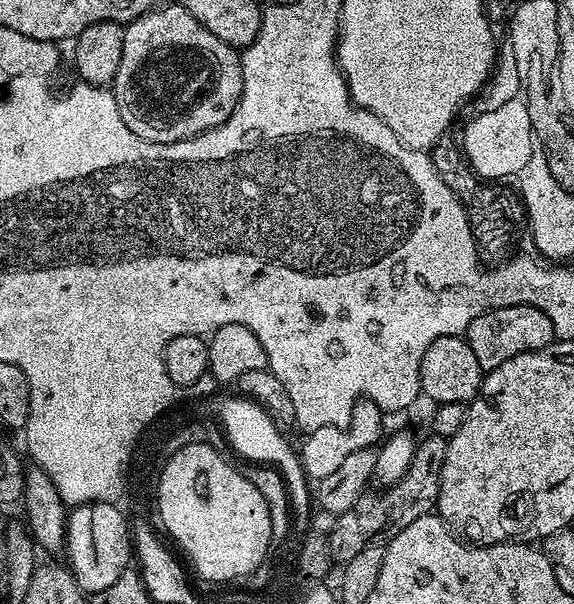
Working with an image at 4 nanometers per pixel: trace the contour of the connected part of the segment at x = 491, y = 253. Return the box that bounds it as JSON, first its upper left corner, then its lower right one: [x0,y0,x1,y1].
[431,135,526,266]

